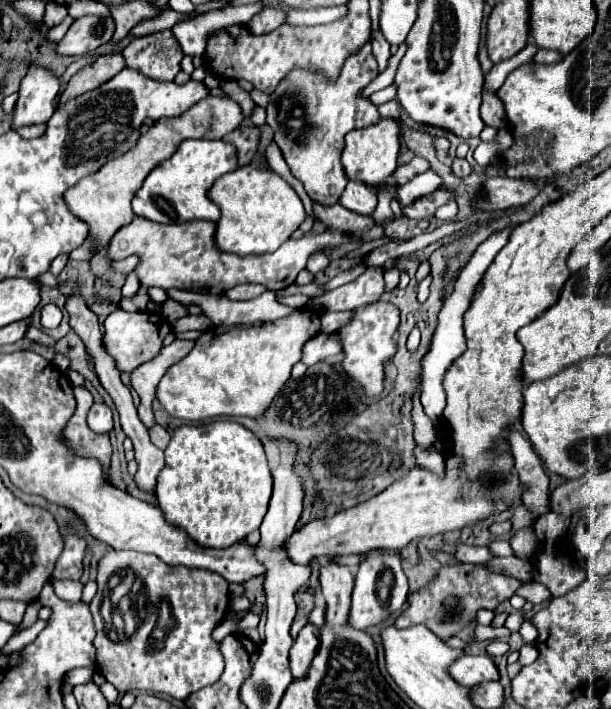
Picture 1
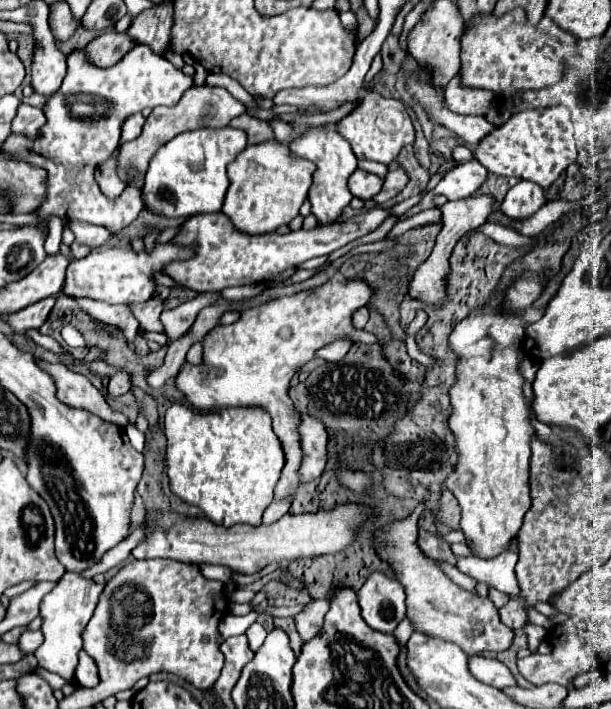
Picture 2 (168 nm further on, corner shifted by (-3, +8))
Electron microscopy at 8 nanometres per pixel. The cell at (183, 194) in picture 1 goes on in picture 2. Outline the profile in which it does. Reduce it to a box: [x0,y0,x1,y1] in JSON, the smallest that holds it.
[143,128,247,218]

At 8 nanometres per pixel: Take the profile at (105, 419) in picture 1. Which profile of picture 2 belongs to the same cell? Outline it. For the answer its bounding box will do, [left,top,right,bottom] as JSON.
[109,370,133,398]

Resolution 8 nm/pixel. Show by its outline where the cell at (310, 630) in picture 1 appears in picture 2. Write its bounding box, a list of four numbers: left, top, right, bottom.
[295,600,329,642]

